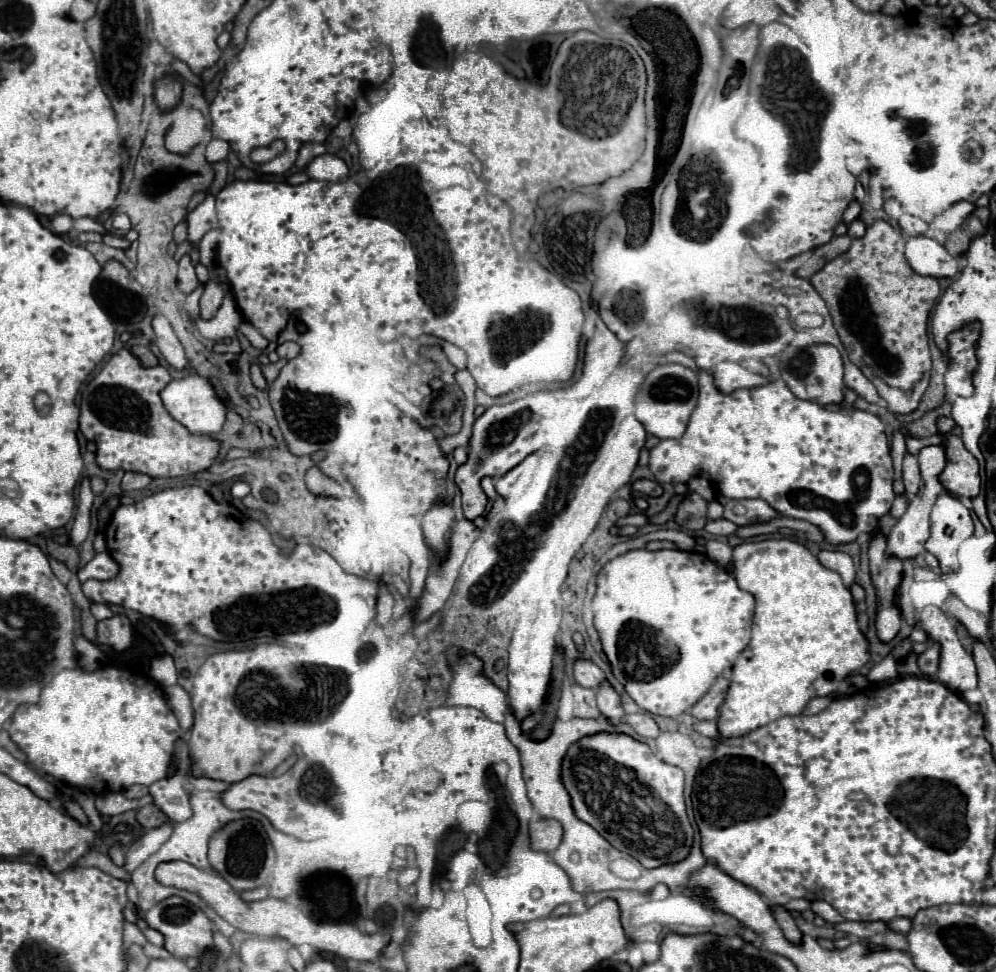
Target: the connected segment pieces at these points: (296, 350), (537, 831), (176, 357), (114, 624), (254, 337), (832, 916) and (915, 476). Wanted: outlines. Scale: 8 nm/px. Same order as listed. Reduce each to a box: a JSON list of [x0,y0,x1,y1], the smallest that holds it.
[[276,342,300,360],[530,820,562,852],[152,316,186,370],[96,616,134,652],[240,321,269,350],[812,900,844,924],[902,454,920,498]]

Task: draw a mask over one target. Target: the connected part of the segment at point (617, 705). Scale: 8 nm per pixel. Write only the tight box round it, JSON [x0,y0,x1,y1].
[598,682,624,724]

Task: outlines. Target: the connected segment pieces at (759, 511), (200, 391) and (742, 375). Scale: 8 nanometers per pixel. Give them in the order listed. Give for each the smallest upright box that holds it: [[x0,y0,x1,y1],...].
[[724,500,780,526],[160,374,226,436],[712,362,768,394]]

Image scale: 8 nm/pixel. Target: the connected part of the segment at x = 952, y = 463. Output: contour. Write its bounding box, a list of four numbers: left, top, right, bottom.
[940,434,980,498]

